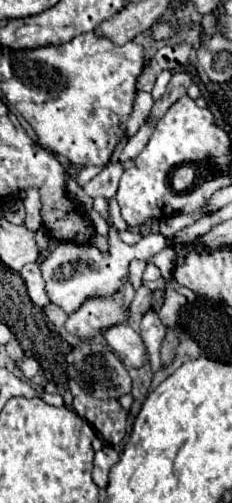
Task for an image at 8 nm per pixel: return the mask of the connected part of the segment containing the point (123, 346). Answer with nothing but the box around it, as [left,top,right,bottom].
[102,323,146,367]

